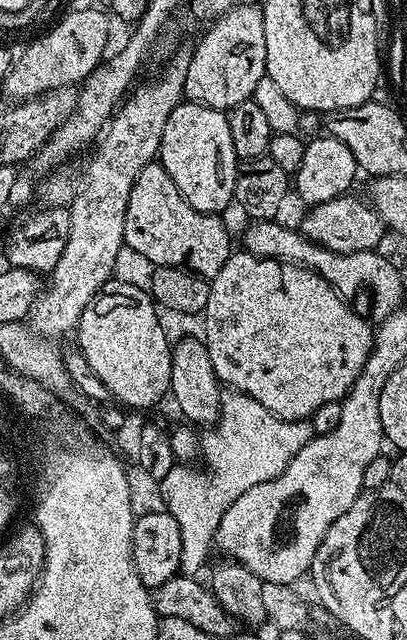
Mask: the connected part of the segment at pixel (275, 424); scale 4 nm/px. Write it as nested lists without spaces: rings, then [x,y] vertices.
[[[230,392],[223,397],[222,407],[218,413],[218,421],[214,423],[207,438],[200,442],[200,458],[206,461],[206,470],[193,470],[190,464],[175,464],[157,483],[162,493],[161,505],[180,524],[180,571],[186,576],[201,575],[206,566],[206,557],[210,554],[210,546],[215,545],[214,537],[218,531],[220,520],[226,509],[234,503],[248,488],[256,488],[256,484],[264,484],[264,480],[272,480],[280,476],[288,468],[288,464],[315,437],[313,425],[309,421],[286,422],[277,418],[264,404],[256,404],[247,394]]]

